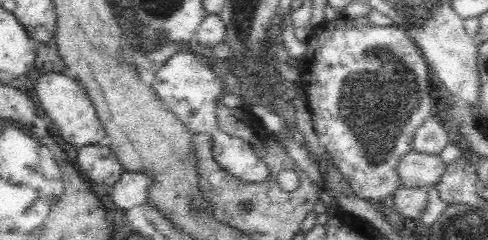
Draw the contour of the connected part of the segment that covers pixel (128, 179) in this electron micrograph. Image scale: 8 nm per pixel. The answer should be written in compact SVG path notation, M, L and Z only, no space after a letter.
M127 172L108 187L108 197L115 209L126 212L135 205L147 202L147 190L152 184L152 177L147 174Z

